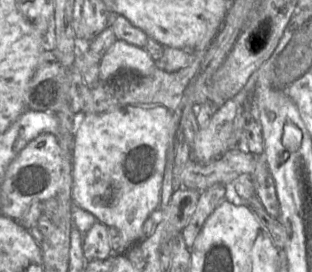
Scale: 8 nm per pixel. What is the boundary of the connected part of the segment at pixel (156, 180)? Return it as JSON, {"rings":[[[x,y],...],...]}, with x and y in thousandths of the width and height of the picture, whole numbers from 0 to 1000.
{"rings":[[[516,382],[494,386],[407,386],[375,390],[330,415],[301,415],[266,423],[250,412],[237,423],[237,504],[231,537],[231,728],[244,754],[298,787],[311,813],[340,831],[372,835],[388,860],[388,890],[369,934],[401,930],[410,915],[449,890],[462,868],[455,835],[481,787],[506,768],[516,713],[516,684],[526,651],[532,603],[532,566],[538,540],[564,507],[571,482],[577,408],[542,404]]]}

